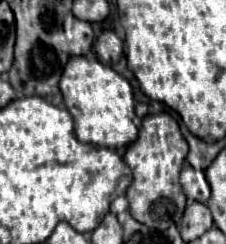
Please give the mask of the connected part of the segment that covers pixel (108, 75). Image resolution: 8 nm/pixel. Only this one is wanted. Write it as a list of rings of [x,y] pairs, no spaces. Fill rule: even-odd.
[[[74,57],[64,69],[64,75],[60,79],[60,91],[66,109],[74,119],[74,133],[78,141],[118,149],[130,145],[136,139],[138,127],[132,87],[112,67],[102,65],[98,59]]]

